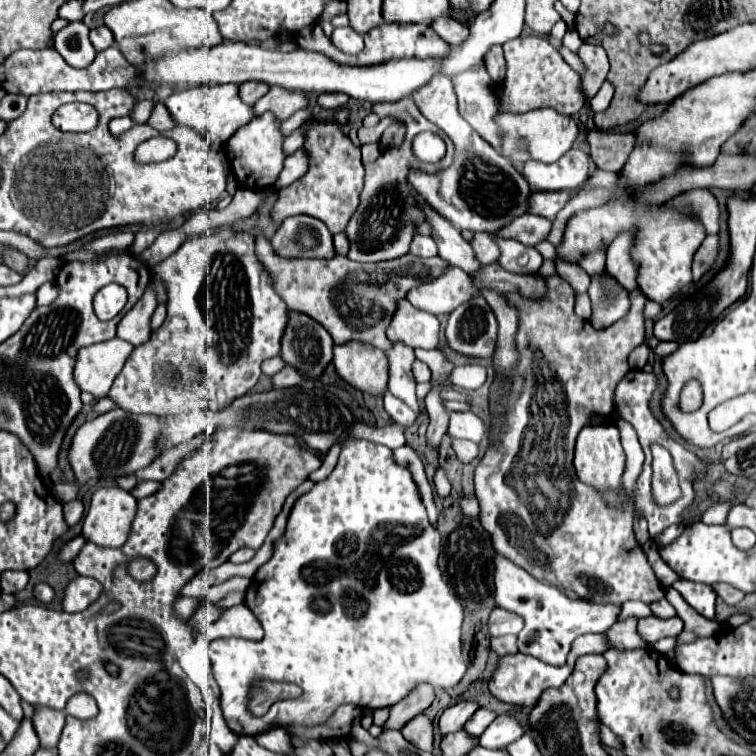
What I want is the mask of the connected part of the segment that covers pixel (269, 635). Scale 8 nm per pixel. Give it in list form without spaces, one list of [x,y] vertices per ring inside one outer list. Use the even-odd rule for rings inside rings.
[[[346,438],[342,444],[342,452],[338,458],[336,468],[332,470],[332,474],[314,484],[314,488],[310,492],[306,492],[304,496],[300,496],[288,516],[288,526],[284,536],[274,544],[274,556],[262,564],[258,568],[258,572],[254,574],[250,586],[248,586],[248,594],[246,594],[246,606],[256,614],[258,622],[264,628],[264,638],[258,642],[242,642],[238,646],[242,646],[242,650],[236,652],[232,650],[230,654],[230,640],[226,642],[218,642],[214,640],[210,644],[210,660],[214,664],[214,676],[216,682],[220,686],[222,692],[222,712],[224,712],[224,720],[228,724],[228,728],[238,734],[238,736],[256,736],[264,730],[270,728],[280,728],[292,722],[298,724],[320,724],[322,720],[326,720],[334,708],[338,708],[340,704],[356,704],[360,708],[388,708],[392,704],[398,704],[400,700],[404,700],[416,686],[420,684],[430,684],[432,688],[454,688],[462,676],[468,670],[468,660],[462,656],[462,620],[464,620],[464,612],[462,612],[462,604],[456,600],[456,594],[452,586],[440,572],[438,566],[438,556],[440,556],[440,532],[430,524],[428,516],[426,516],[426,508],[422,502],[422,496],[418,492],[418,486],[410,474],[410,470],[406,466],[400,466],[394,462],[394,454],[390,448],[386,446],[378,446],[366,440],[358,440],[358,438]],[[256,680],[270,680],[270,682],[292,682],[296,686],[300,686],[304,690],[304,696],[296,698],[296,700],[282,700],[278,704],[274,704],[270,708],[270,712],[266,716],[254,716],[248,708],[250,704],[250,688],[254,686]]]

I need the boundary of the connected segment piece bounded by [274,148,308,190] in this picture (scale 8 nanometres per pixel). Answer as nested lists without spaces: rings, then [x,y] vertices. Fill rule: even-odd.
[[[300,148],[284,160],[284,168],[282,168],[282,172],[274,184],[276,190],[280,190],[280,188],[292,184],[294,180],[302,178],[306,172],[308,172],[308,154],[304,148]]]

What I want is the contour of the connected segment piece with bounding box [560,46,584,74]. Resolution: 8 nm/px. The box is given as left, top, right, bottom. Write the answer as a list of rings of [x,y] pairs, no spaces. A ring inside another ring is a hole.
[[[560,46],[560,54],[562,54],[564,60],[573,68],[574,71],[578,74],[582,74],[584,72],[583,63],[577,54],[572,53],[567,48],[562,48],[562,46]]]

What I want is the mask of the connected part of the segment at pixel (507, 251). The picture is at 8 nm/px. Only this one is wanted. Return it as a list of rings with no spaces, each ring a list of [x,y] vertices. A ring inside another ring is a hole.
[[[502,240],[502,260],[498,260],[510,272],[538,272],[544,258],[536,248],[526,248],[518,240]]]

